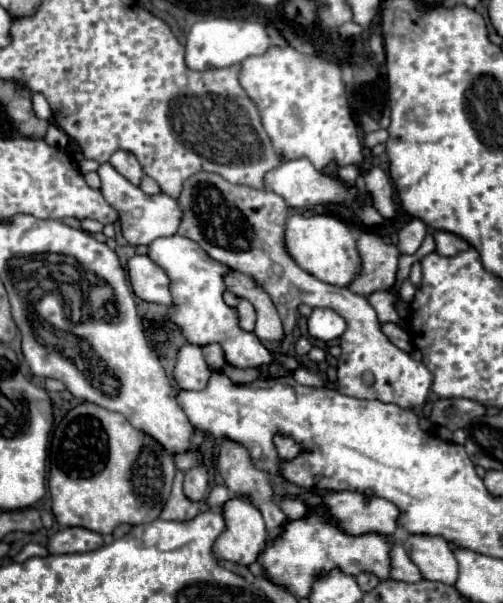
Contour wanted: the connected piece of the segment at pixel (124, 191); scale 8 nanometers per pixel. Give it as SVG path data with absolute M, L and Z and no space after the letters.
M102 163L98 169L98 175L102 179L100 191L102 191L104 199L118 211L120 231L130 245L148 245L158 237L170 237L178 231L182 211L180 211L176 199L162 195L162 193L146 195L140 187L132 185L126 177L122 177L110 163Z

